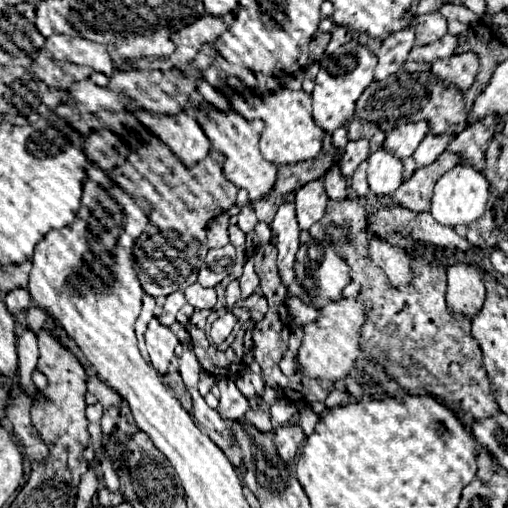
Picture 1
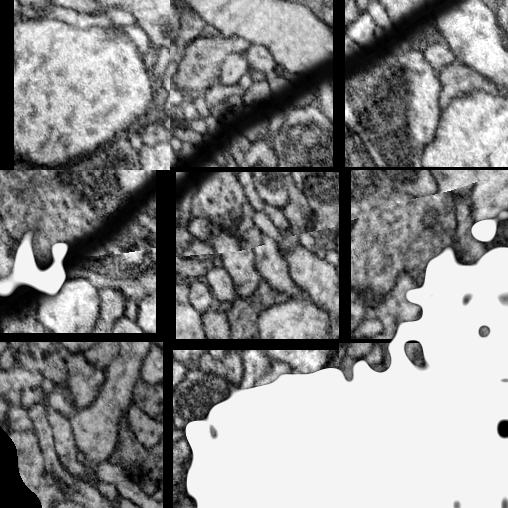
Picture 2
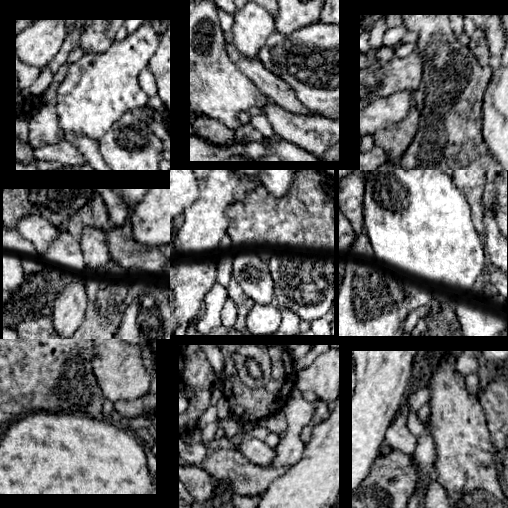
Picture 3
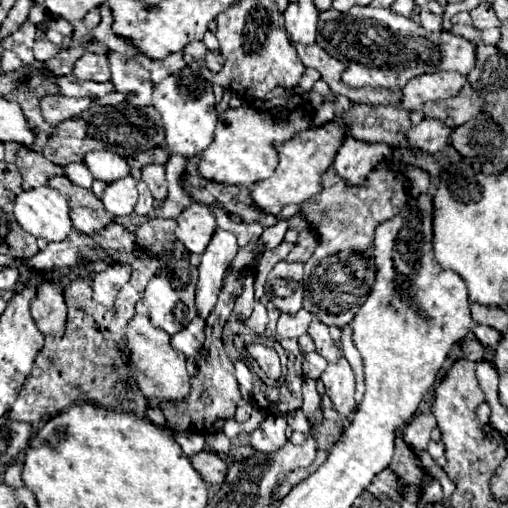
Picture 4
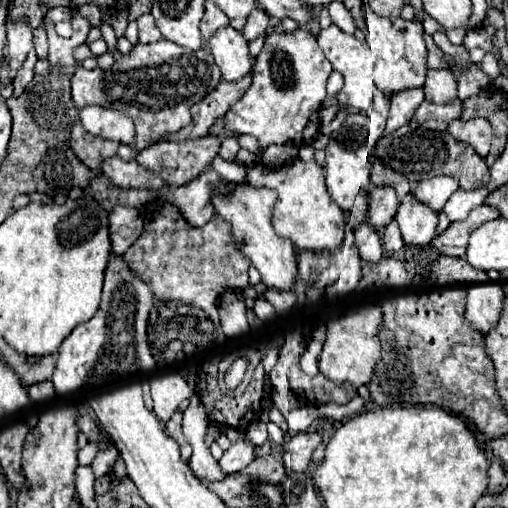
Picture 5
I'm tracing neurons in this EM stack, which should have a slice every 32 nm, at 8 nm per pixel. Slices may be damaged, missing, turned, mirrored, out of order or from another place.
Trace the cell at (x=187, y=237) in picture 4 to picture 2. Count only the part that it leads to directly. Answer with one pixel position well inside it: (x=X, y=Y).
(x=237, y=257)

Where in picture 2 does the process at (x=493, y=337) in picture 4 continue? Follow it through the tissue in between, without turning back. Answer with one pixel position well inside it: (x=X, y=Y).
(x=436, y=56)

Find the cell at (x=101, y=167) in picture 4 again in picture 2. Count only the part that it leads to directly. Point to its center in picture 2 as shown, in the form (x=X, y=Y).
(x=158, y=364)

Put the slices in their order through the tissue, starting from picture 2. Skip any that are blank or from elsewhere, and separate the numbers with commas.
2, 3, 5, 1, 4

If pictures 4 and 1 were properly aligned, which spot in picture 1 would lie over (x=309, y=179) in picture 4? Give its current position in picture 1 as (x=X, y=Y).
(x=231, y=164)

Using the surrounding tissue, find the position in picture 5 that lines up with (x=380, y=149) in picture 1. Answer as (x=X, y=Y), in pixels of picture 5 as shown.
(x=407, y=200)

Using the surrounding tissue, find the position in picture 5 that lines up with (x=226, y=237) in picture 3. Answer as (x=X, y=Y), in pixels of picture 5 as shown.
(x=253, y=268)

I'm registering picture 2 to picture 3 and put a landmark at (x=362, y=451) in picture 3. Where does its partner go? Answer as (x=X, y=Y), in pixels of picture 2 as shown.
(x=314, y=33)

